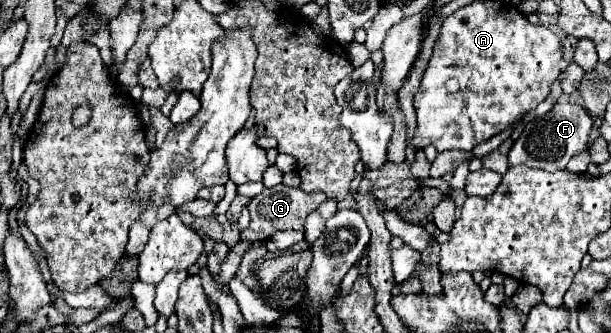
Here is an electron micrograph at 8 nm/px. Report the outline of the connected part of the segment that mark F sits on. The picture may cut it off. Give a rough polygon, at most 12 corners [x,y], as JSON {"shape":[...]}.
{"shape":[[576,103],[526,123],[510,165],[560,171],[588,149],[594,121]]}

